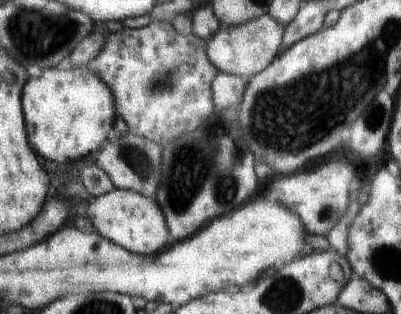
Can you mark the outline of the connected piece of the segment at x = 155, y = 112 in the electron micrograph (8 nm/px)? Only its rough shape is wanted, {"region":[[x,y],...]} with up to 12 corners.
{"region":[[166,21],[105,32],[88,67],[162,147],[214,112],[207,41]]}

